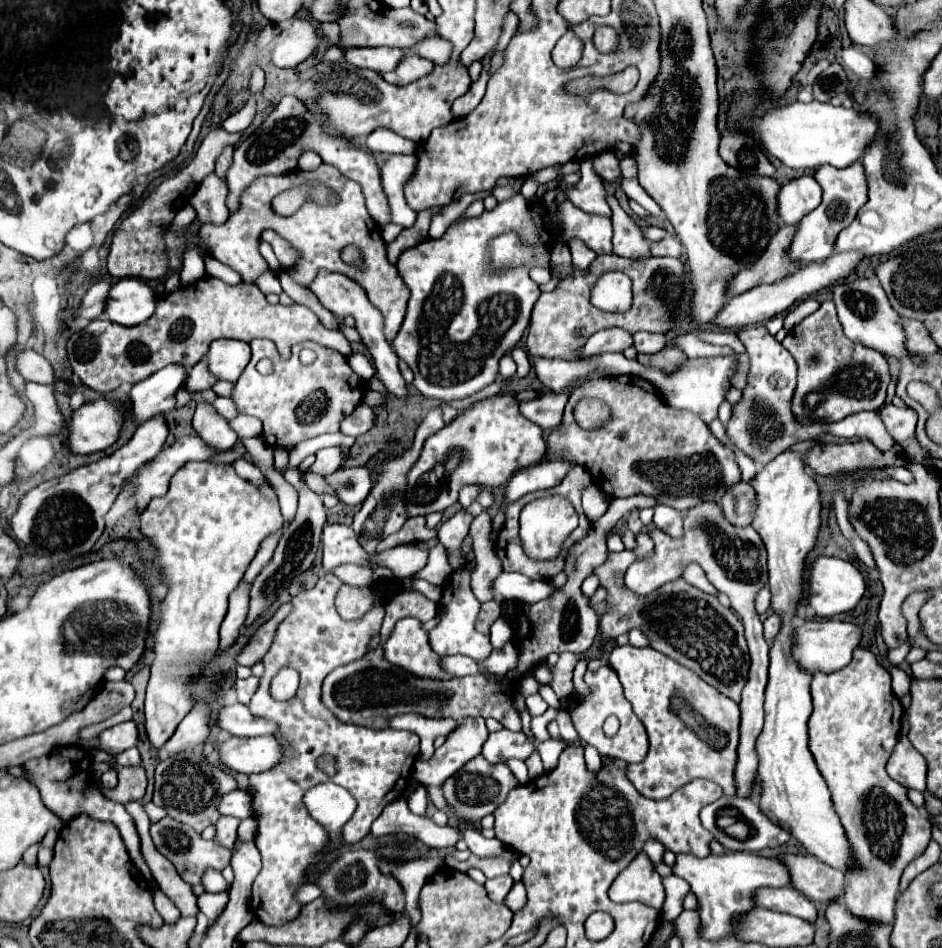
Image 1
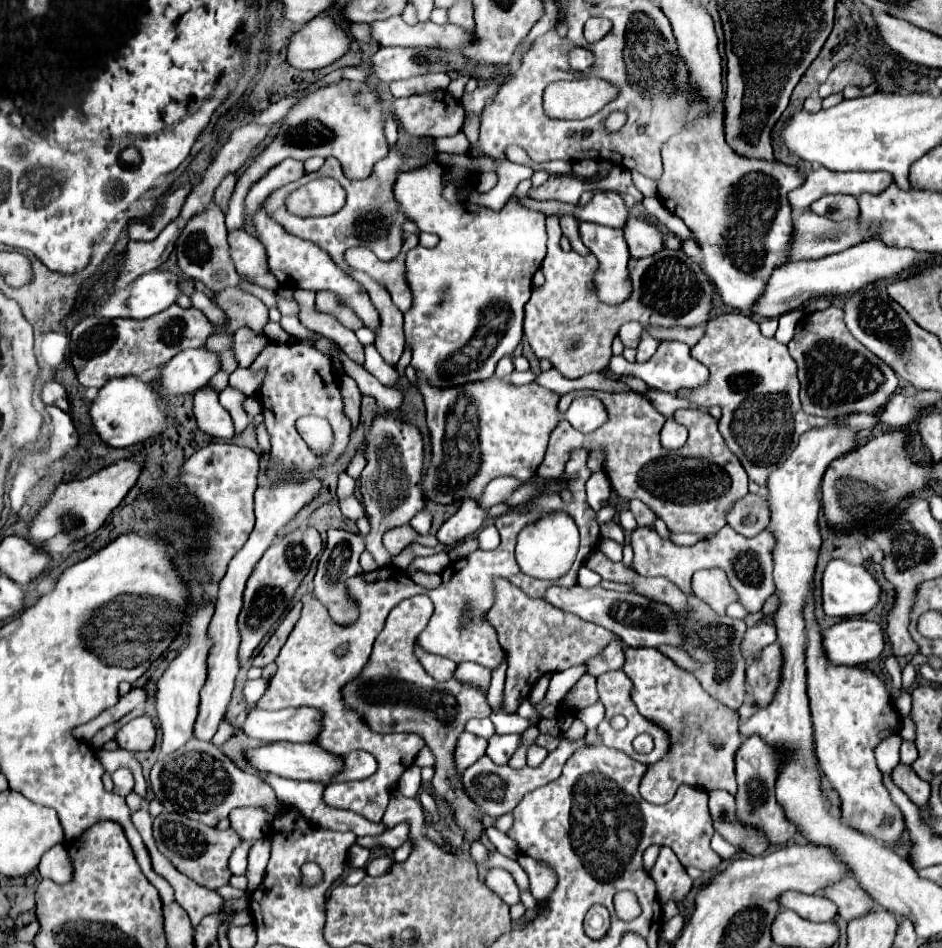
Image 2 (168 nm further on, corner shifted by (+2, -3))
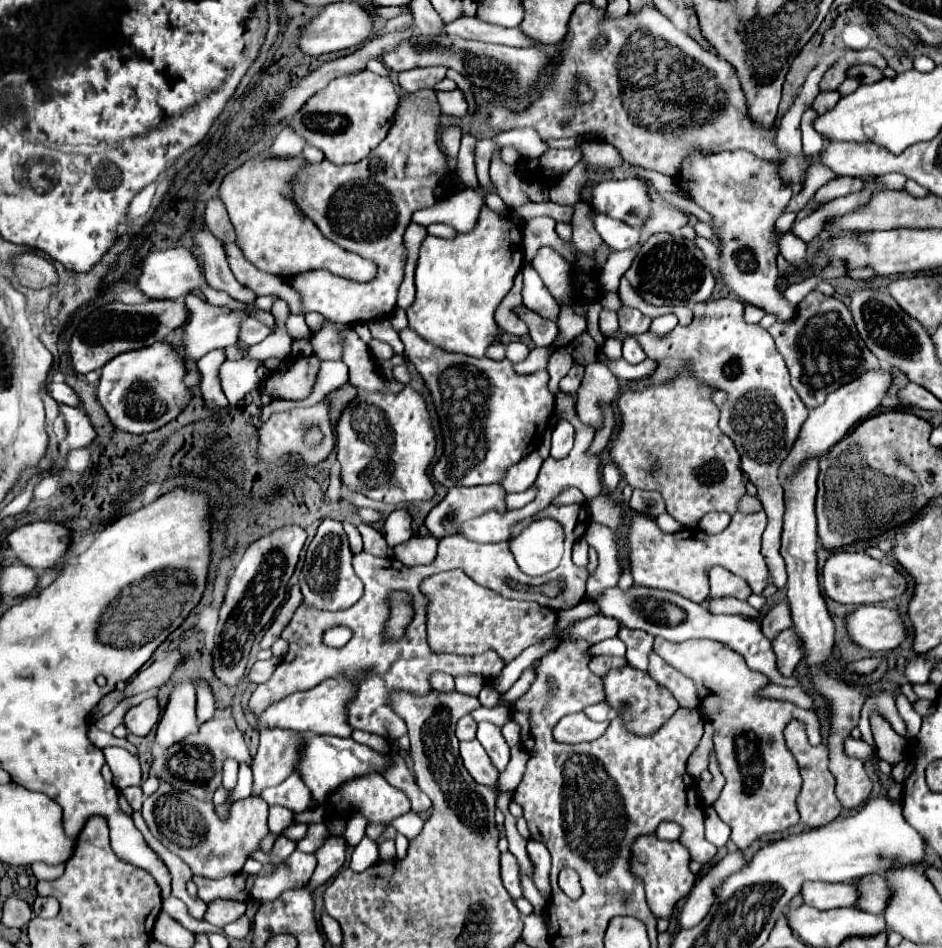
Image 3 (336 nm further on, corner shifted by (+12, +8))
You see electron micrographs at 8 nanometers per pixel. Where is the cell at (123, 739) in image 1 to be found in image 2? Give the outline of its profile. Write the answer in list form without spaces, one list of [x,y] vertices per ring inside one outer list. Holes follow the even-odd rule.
[[[136,717],[118,731],[116,741],[126,751],[148,751],[156,741],[156,725],[150,717]]]

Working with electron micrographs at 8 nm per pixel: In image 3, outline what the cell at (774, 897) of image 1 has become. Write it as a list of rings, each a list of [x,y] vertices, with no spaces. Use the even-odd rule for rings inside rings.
[[[806,882],[802,884],[800,896],[804,904],[814,906],[818,910],[830,910],[840,906],[854,906],[858,894],[852,884],[846,882]]]

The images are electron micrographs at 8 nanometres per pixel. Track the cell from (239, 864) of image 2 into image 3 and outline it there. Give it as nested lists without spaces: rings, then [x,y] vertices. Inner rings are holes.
[[[280,835],[274,842],[270,853],[252,852],[248,858],[254,858],[258,862],[262,862],[264,866],[278,866],[282,860],[286,859],[296,849],[297,842],[290,840],[284,835]]]

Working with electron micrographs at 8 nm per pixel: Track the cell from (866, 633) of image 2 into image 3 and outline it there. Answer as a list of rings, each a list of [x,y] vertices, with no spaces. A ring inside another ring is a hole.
[[[858,606],[846,616],[848,638],[870,652],[894,650],[904,640],[900,614],[882,606]]]

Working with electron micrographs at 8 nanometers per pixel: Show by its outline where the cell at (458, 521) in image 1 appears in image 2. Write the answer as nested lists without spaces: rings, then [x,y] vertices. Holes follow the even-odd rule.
[[[464,499],[460,509],[440,527],[436,537],[442,545],[452,547],[464,541],[466,537],[474,535],[476,531],[480,531],[486,519],[488,519],[488,509],[480,507],[474,499]]]

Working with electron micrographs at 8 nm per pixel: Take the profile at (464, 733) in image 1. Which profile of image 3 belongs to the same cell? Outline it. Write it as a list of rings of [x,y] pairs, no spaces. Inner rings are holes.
[[[470,716],[460,718],[458,726],[456,726],[456,736],[458,736],[458,740],[474,740],[476,738],[476,722]]]

